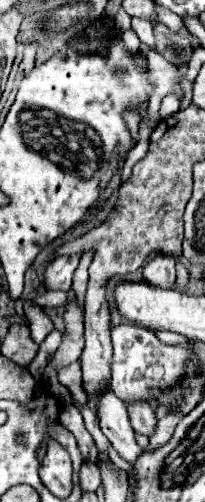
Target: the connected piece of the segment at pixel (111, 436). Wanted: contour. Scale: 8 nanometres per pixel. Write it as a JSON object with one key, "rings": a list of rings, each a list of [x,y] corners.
{"rings":[[[106,391],[100,395],[98,403],[98,419],[100,419],[100,429],[112,443],[112,447],[118,451],[118,455],[134,465],[136,457],[142,453],[142,447],[136,443],[134,429],[128,421],[128,411],[126,405],[112,393]]]}

